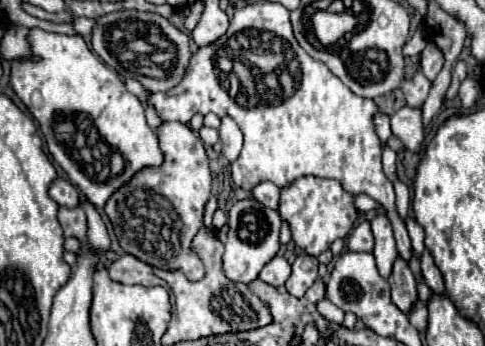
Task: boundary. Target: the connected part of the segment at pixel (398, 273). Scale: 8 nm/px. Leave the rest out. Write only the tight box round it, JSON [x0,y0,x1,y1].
[388,255,418,313]

